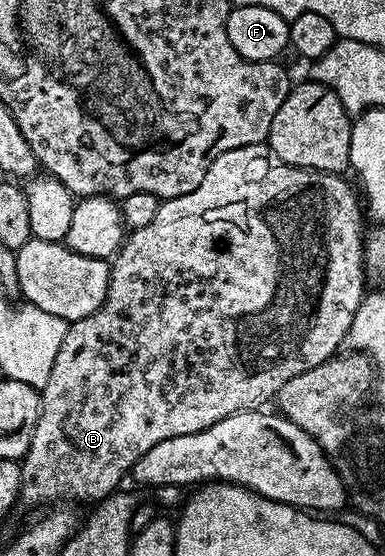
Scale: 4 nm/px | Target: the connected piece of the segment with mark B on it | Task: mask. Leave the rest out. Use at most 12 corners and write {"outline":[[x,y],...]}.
{"outline":[[266,142],[125,237],[23,505],[269,405],[368,288],[346,178]]}

